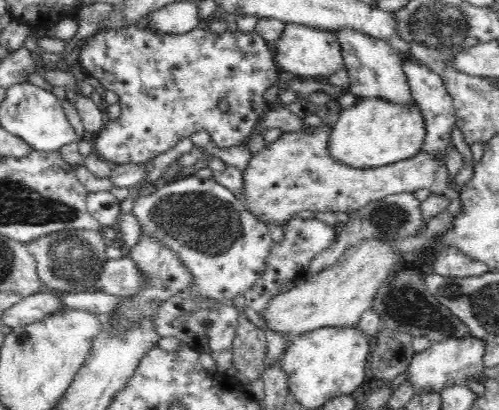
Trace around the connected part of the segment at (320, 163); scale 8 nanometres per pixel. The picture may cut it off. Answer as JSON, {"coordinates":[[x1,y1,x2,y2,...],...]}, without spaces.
{"coordinates":[[327,119,319,128,283,132,275,143,252,155,249,165,242,172,244,199,241,201,258,220,267,224,280,223,287,228,287,224,301,211,350,215,359,212,372,200,381,200,400,192,415,192,419,188,445,195,449,199,448,211,453,217,463,212,459,193,447,186,449,171,446,162,442,164,438,156,422,151,409,160,383,167,353,168,333,159,328,150,332,123,332,119]]}

